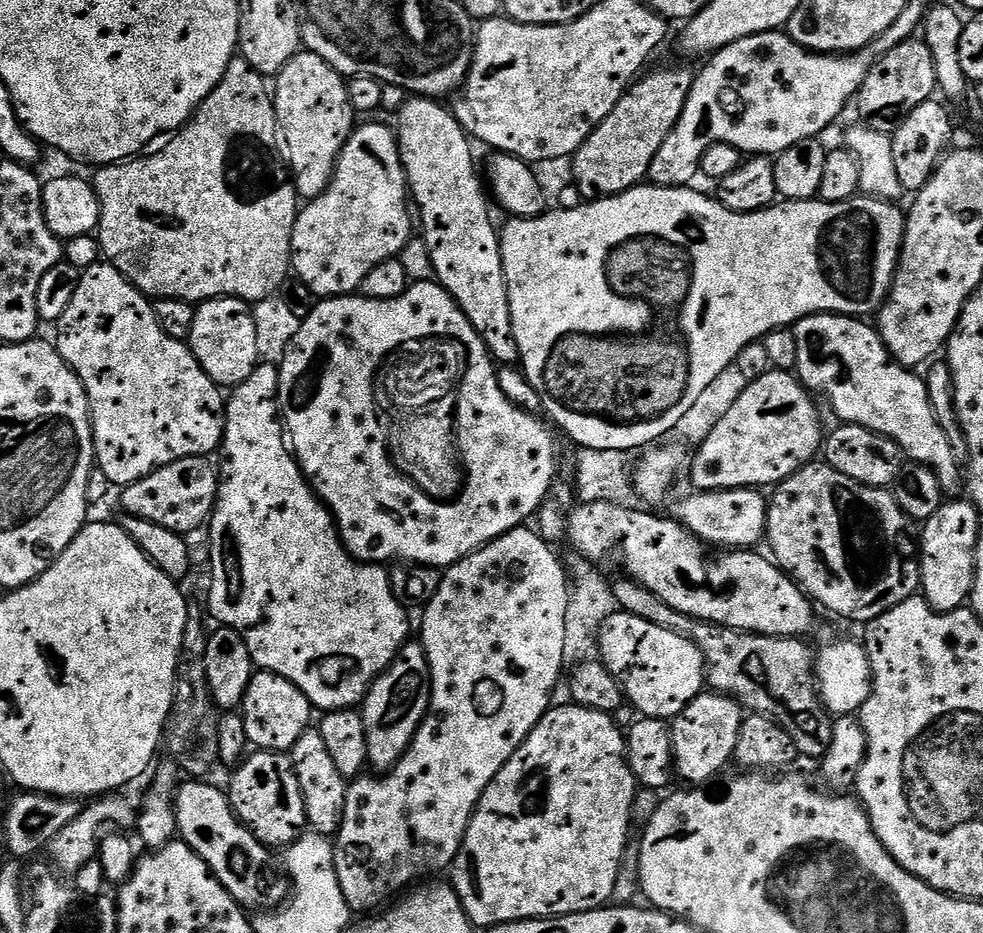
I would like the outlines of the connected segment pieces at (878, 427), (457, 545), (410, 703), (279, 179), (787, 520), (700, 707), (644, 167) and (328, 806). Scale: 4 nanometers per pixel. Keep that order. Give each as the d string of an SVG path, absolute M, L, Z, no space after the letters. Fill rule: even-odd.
M819 312L816 316L807 316L798 321L794 326L796 333L796 341L798 342L798 362L794 369L795 375L798 377L801 384L808 389L809 392L815 394L817 397L828 396L828 404L836 411L837 421L846 424L857 424L863 428L874 430L878 434L882 434L886 438L890 438L894 442L898 442L898 446L904 452L905 457L913 464L924 464L930 470L934 470L934 474L938 478L938 482L942 486L945 497L956 498L965 491L966 476L962 471L962 460L956 457L956 448L953 437L946 434L946 430L942 430L942 426L938 422L938 418L934 414L934 410L930 406L930 394L928 393L928 385L925 377L919 371L911 368L905 368L888 353L888 348L882 342L879 332L871 323L865 322L863 319L854 316L837 316L830 312Z
M417 280L409 283L408 289L393 300L371 300L353 294L324 298L317 304L320 305L309 316L305 315L301 319L298 334L294 334L290 346L284 351L283 360L279 361L280 415L290 437L290 447L296 463L308 477L312 491L332 513L332 519L340 530L340 539L353 560L378 565L388 562L384 560L392 560L391 562L425 564L431 568L446 570L451 564L457 564L471 552L476 552L502 534L521 527L528 519L531 521L537 515L541 505L549 499L548 491L556 480L558 452L550 452L552 436L540 434L542 426L538 426L535 415L522 418L522 414L516 414L516 408L506 408L506 398L502 398L502 390L496 377L498 368L488 353L488 348L458 306L458 302L439 282ZM434 331L446 332L450 337L460 335L468 344L468 381L462 391L462 403L464 417L468 420L468 436L472 442L476 442L474 459L484 460L484 508L476 508L476 524L460 524L460 520L456 520L459 503L432 499L400 471L390 455L390 436L384 433L384 428L380 425L391 422L392 416L388 411L393 411L398 402L398 368L402 376L410 376L410 368L428 366L418 362L428 360L432 352L432 344L428 344L428 340L424 340L423 346L416 350L412 344L398 346L400 338L409 332L426 334ZM394 349L400 354L400 362L396 362L400 366L394 366L396 378L386 380L379 372L380 365L391 356ZM315 350L327 352L326 365L321 369L325 378L321 381L320 389L310 398L309 405L299 407L296 403L297 386L311 371L310 354ZM534 432L538 432L538 438L546 440L546 448L542 448L542 444L534 444Z
M412 638L405 642L400 652L392 660L385 672L370 686L370 690L364 695L362 715L364 717L364 733L368 743L368 764L376 767L380 774L391 772L392 768L408 752L412 739L420 729L420 723L428 716L428 707L432 701L432 671L428 655L423 643L419 639Z
M234 58L230 62L230 66L226 66L226 74L222 78L222 82L213 90L212 93L206 97L196 109L195 116L179 129L171 137L172 140L165 146L161 152L156 152L153 156L149 154L141 154L133 159L123 161L119 164L105 164L99 169L100 172L97 176L94 176L94 183L96 185L96 193L100 199L100 226L98 229L98 239L100 243L100 251L103 259L114 265L125 278L131 282L134 287L139 288L145 296L149 298L159 298L165 300L166 298L178 298L184 300L187 304L199 305L205 300L218 300L222 296L234 296L237 300L247 300L249 302L255 302L257 300L264 300L267 296L277 295L281 291L280 288L284 284L284 279L290 276L290 269L292 266L292 235L294 234L294 222L298 215L298 197L296 194L296 185L293 181L292 174L289 165L286 163L285 157L282 155L281 145L278 143L278 125L276 122L276 105L274 103L273 93L270 91L269 81L262 74L258 74L258 70L254 70L254 66L250 66L250 62L246 62L242 58Z
M813 462L805 468L800 468L790 478L786 478L775 489L776 492L768 500L768 531L766 533L766 544L772 547L770 556L783 572L788 573L809 597L821 609L833 612L844 620L857 620L860 626L867 626L871 620L886 614L894 606L901 604L920 592L920 534L917 521L908 519L908 515L898 506L895 491L888 488L875 488L854 482L854 478L846 478L846 474L838 474L827 462Z
M703 692L696 696L679 715L673 717L670 724L675 773L688 782L687 785L707 785L706 782L735 757L744 718L743 705L730 696L713 692Z
M660 68L641 75L610 114L572 155L573 181L585 201L617 196L635 188L647 177L654 154L670 138L692 89L693 69Z
M319 727L306 729L302 738L298 738L298 742L293 746L290 755L294 774L298 774L298 786L302 790L302 798L306 806L308 828L317 836L335 837L340 831L340 823L344 817L349 781L334 763Z

